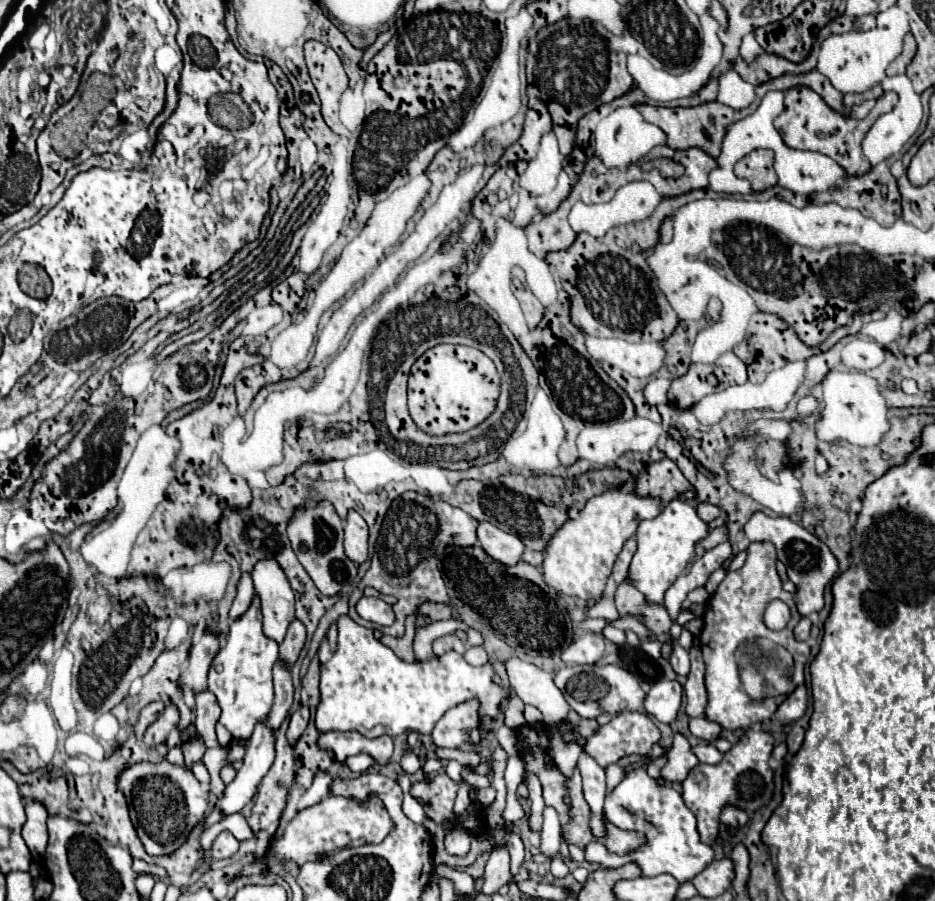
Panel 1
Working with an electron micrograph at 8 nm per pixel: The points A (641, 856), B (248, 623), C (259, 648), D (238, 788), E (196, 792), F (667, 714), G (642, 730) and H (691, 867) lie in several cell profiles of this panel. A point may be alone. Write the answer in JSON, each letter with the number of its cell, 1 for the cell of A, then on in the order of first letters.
{"A":1,"B":2,"C":2,"D":3,"E":4,"F":5,"G":6,"H":1}

